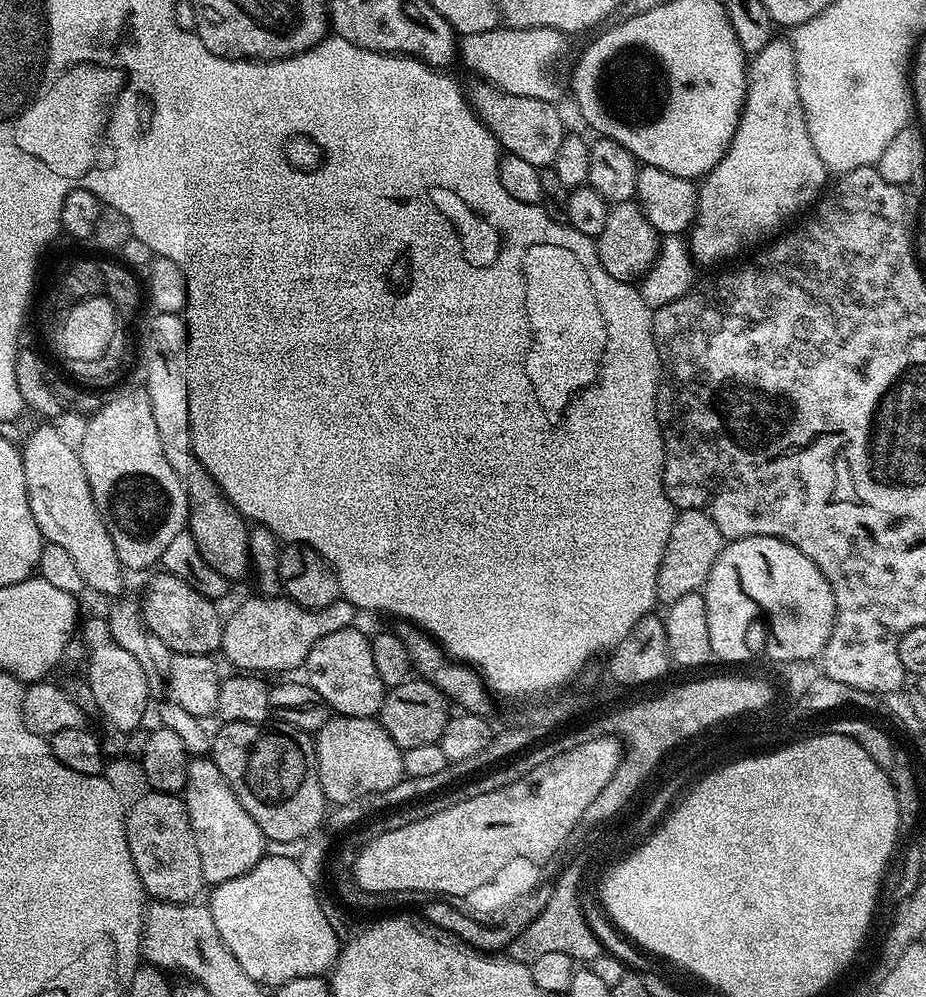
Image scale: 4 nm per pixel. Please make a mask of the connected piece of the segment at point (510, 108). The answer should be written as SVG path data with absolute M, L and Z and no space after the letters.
M476 82L470 88L470 103L476 109L482 123L492 131L501 149L509 156L517 156L530 166L544 169L549 167L562 147L566 135L564 120L560 117L557 105L551 100L539 100L538 98L526 98L515 96L509 92L503 92L495 84Z

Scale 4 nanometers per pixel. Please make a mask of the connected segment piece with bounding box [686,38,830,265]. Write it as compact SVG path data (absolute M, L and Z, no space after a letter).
M773 38L762 51L751 57L748 64L744 109L728 153L718 162L718 166L711 168L707 176L699 181L696 222L686 236L693 261L697 265L720 264L723 260L738 255L751 244L759 245L763 236L771 237L779 233L789 223L787 220L791 216L799 217L825 191L828 179L830 180L830 173L824 167L822 158L818 158L818 150L814 150L814 142L810 142L810 134L804 121L804 107L800 105L796 59L791 43L787 39Z

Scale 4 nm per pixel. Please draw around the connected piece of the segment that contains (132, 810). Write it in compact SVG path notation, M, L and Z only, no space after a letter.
M170 792L145 793L133 804L129 803L124 813L126 842L130 846L130 858L134 858L134 870L138 870L144 891L153 901L191 904L206 888L206 881L184 801Z

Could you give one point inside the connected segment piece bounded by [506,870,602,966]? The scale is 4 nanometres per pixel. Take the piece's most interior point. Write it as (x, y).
(558, 928)

